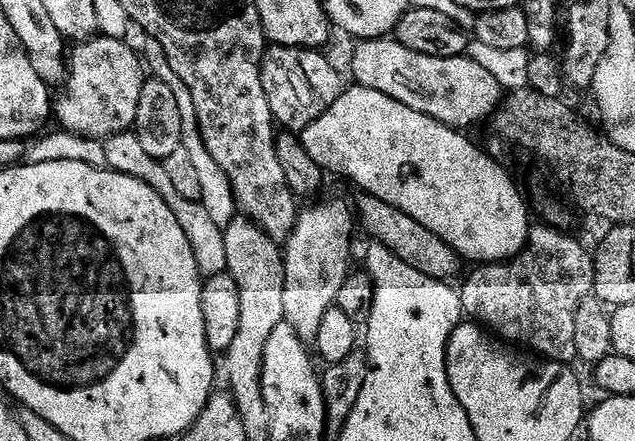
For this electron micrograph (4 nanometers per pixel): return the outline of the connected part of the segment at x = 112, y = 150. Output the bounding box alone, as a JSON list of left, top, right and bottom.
[105,131,227,277]

